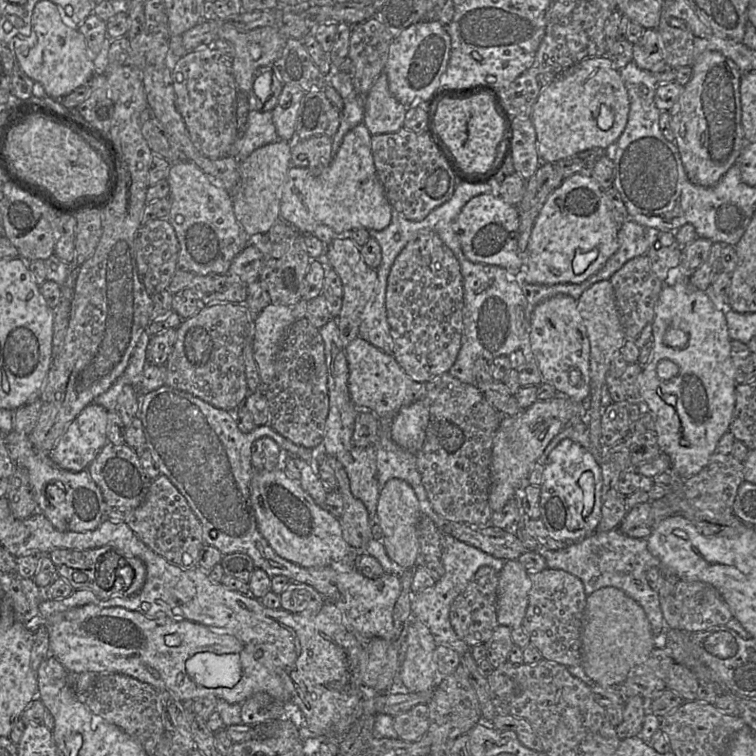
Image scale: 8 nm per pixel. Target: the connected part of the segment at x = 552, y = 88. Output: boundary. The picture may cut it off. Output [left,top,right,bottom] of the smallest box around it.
[530,55,629,163]

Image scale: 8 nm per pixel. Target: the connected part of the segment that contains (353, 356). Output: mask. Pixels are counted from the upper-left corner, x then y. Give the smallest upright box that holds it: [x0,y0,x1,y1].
[345,336,426,418]

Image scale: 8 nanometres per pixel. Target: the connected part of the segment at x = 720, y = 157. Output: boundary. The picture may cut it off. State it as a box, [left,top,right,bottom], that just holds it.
[669,51,746,186]

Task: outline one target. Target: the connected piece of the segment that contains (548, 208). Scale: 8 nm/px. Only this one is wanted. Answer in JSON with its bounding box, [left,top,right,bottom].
[520,173,619,285]

